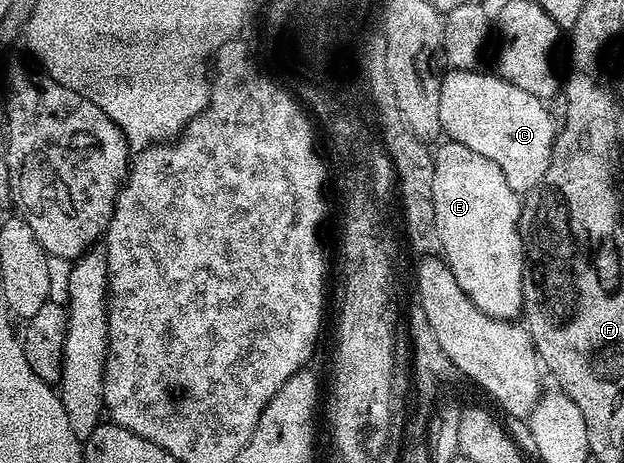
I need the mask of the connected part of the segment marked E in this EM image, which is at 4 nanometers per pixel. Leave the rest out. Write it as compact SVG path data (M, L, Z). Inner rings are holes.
M454 140L445 142L441 149L436 149L433 165L435 222L441 239L440 251L445 263L455 274L455 282L463 286L467 298L471 298L471 302L475 302L475 306L479 306L483 314L494 316L497 320L516 321L521 316L521 287L525 284L527 275L527 261L519 227L522 197L515 190L511 190L503 170L495 166L495 162L491 162L491 158L483 158L483 154L475 154L471 146L463 146Z

